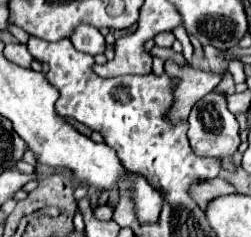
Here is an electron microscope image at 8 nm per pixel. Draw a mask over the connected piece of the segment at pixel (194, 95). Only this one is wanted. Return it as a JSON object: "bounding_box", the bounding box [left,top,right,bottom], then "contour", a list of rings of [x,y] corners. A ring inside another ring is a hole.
{"bounding_box":[166,59,222,121],"contour":[[[172,59],[166,61],[166,73],[180,79],[180,85],[174,91],[174,105],[170,111],[172,121],[186,119],[194,103],[204,95],[212,93],[222,79],[220,73],[208,73],[202,69],[194,69],[190,65],[178,65]]]}

